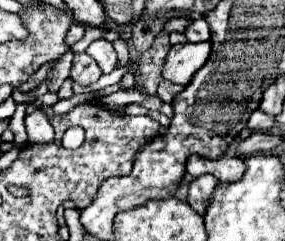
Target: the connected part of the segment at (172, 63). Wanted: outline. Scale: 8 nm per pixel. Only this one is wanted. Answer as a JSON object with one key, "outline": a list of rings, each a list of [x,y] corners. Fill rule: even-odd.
{"outline":[[[211,42],[201,44],[175,44],[169,50],[169,56],[163,66],[163,78],[175,84],[189,84],[193,74],[207,62],[211,54]]]}

